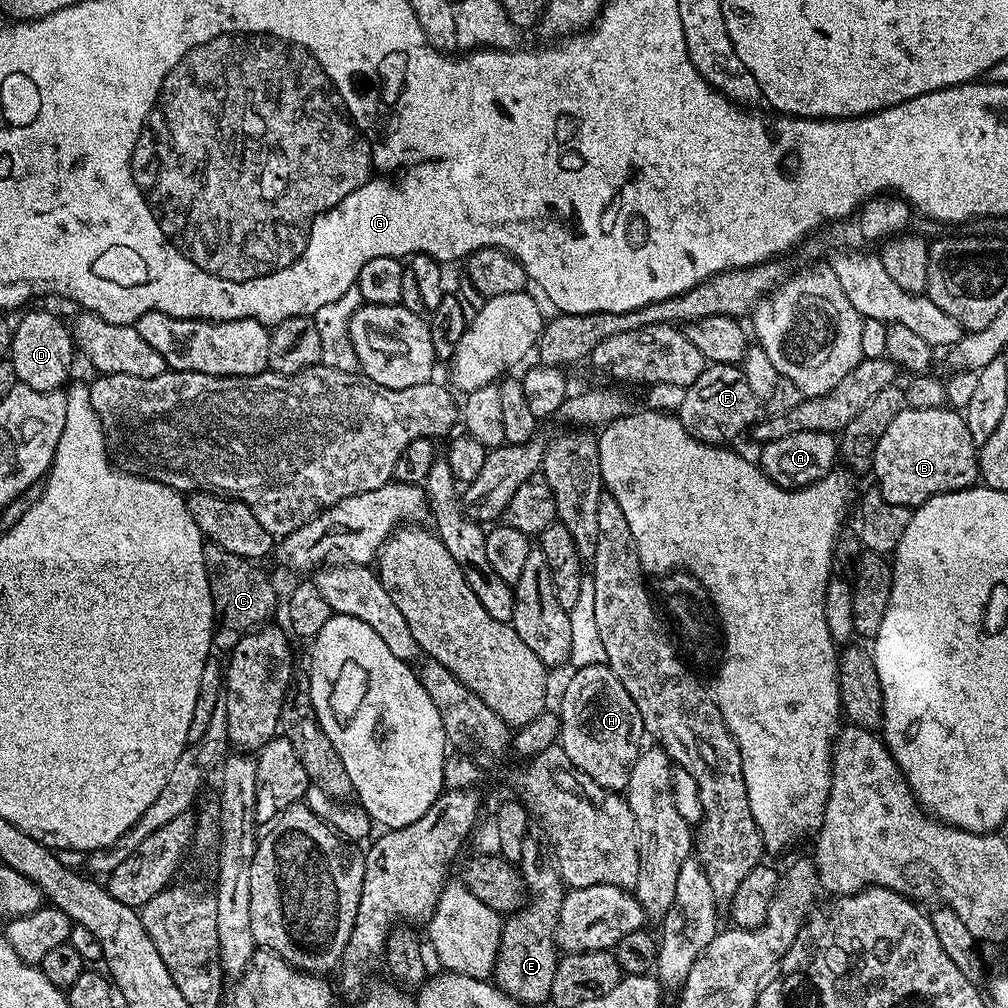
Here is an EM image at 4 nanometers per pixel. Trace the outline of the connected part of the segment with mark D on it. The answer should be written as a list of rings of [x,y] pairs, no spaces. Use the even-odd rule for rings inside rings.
[[[27,312],[23,313],[25,316],[21,318],[20,325],[15,325],[12,333],[10,359],[16,371],[17,381],[23,387],[39,392],[63,389],[69,383],[68,375],[72,372],[72,352],[74,356],[69,325],[65,321],[63,324],[52,312]]]

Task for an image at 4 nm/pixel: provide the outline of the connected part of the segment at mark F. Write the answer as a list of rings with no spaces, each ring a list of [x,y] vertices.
[[[708,364],[704,372],[695,382],[683,389],[678,415],[682,426],[693,436],[695,440],[701,440],[704,444],[717,446],[727,445],[728,440],[740,436],[749,431],[761,415],[762,401],[756,397],[754,390],[750,390],[750,382],[746,382],[743,367],[734,364]]]

